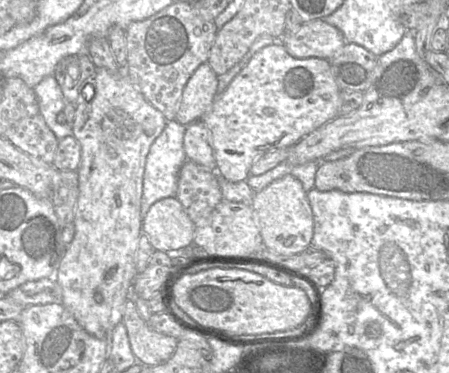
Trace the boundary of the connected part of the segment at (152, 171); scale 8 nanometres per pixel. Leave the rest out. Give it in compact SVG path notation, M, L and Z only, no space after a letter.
M175 119L167 121L165 128L161 132L161 134L156 138L156 140L152 143L145 164L144 176L143 176L143 188L142 188L142 199L141 199L141 232L142 232L142 222L145 218L147 212L149 211L152 204L156 201L161 200L167 197L176 197L177 192L177 183L180 169L184 162L187 160L184 146L183 146L183 138L186 127L180 123L178 123Z

